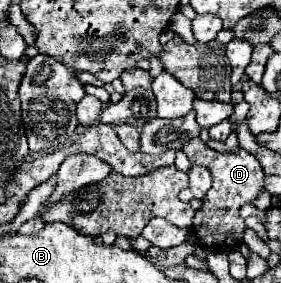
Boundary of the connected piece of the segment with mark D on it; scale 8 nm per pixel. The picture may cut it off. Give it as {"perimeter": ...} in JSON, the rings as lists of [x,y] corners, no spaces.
{"perimeter":[[[192,138],[184,144],[184,152],[190,158],[192,164],[206,166],[214,178],[214,184],[206,198],[202,200],[202,208],[194,216],[194,226],[192,232],[198,236],[198,242],[208,248],[210,252],[226,252],[234,250],[242,242],[242,234],[246,230],[244,220],[238,216],[242,204],[254,202],[258,196],[258,190],[264,186],[264,170],[256,156],[252,156],[246,150],[236,150],[236,152],[216,152],[210,150],[200,138]]]}

